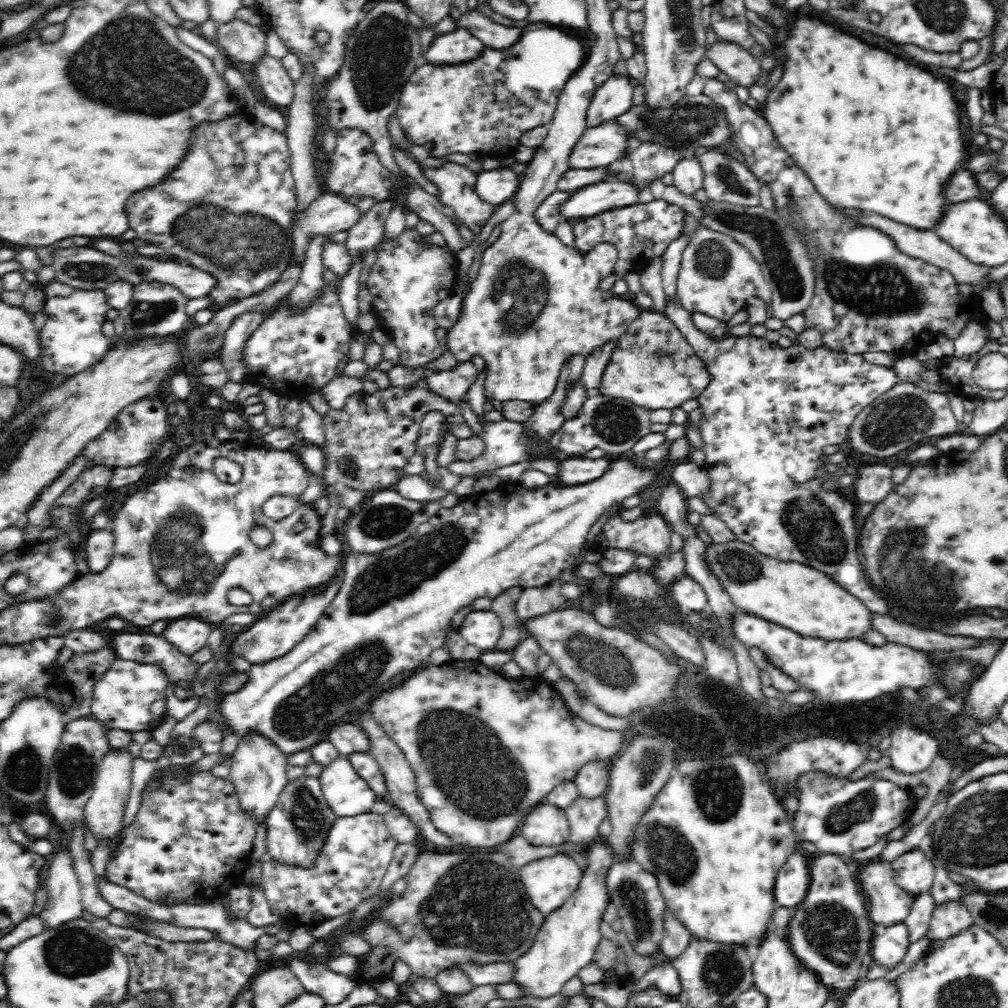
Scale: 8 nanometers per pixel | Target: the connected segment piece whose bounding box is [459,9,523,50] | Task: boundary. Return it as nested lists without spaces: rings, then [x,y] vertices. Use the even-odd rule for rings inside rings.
[[[475,9],[469,10],[468,14],[464,14],[459,22],[459,26],[466,27],[476,38],[479,38],[485,48],[492,50],[506,50],[510,46],[514,46],[520,36],[522,36],[522,27],[507,27],[503,22],[496,19],[490,19]]]

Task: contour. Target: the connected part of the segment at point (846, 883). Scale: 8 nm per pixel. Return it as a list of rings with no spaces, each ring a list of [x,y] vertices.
[[[816,853],[808,856],[808,863],[809,889],[789,921],[786,939],[794,956],[824,985],[848,990],[859,983],[862,958],[871,952],[872,922],[868,922],[868,908],[864,908],[858,884],[840,856]]]

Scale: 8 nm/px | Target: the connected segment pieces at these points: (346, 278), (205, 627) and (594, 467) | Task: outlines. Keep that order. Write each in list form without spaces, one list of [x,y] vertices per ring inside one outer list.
[[[358,260],[356,264],[352,265],[349,272],[341,277],[338,282],[339,285],[339,297],[343,308],[344,316],[348,320],[348,326],[352,330],[358,330],[358,292],[360,292],[358,286],[358,277],[360,269],[362,268],[362,262],[364,260]]]
[[[183,619],[167,623],[163,637],[178,652],[191,655],[205,648],[215,625],[198,619]]]
[[[605,456],[600,459],[585,457],[562,457],[558,463],[558,471],[552,477],[558,484],[586,484],[596,480],[609,467],[612,458]]]

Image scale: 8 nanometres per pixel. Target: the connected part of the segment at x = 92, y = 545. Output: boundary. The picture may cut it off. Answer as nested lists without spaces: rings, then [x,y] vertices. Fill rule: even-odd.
[[[110,528],[88,531],[83,546],[92,574],[100,574],[109,567],[110,560],[116,555],[113,549],[114,533]]]

